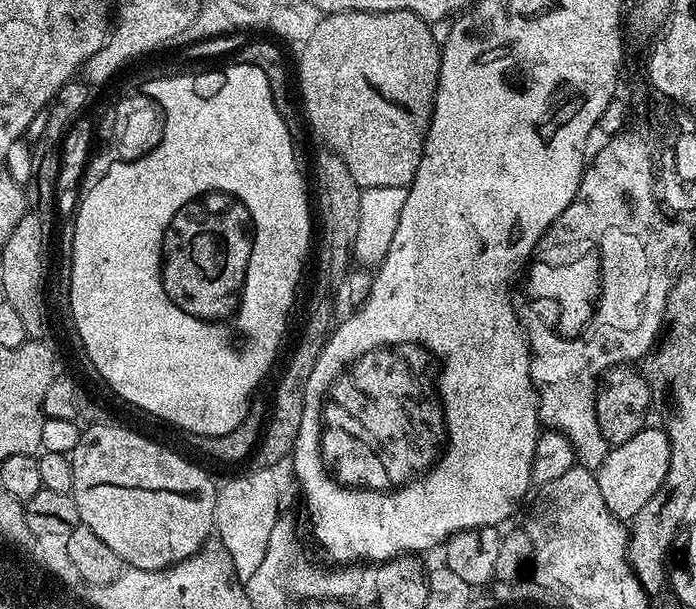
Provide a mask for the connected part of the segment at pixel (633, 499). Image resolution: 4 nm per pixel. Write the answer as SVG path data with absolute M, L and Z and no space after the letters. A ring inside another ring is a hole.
M645 426L641 432L634 434L634 438L630 438L630 442L622 442L608 448L602 466L595 469L596 481L598 490L602 490L602 498L606 502L606 506L620 521L631 521L632 517L638 514L638 510L642 510L642 506L646 506L646 502L650 502L650 498L654 498L654 494L658 494L658 490L670 470L670 458L670 442L663 427L660 426L656 426L656 428Z

